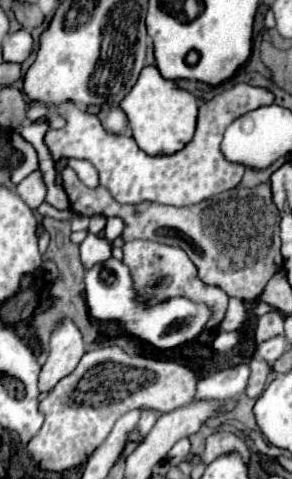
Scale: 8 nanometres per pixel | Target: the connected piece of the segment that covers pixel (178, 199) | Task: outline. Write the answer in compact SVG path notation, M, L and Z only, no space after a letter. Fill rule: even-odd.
M236 83L234 87L212 97L210 101L200 103L194 137L178 153L172 155L148 155L144 151L140 155L140 147L134 141L134 137L108 133L96 115L86 113L82 105L66 101L62 103L66 125L62 129L50 129L46 133L46 145L54 161L58 161L60 157L90 161L100 173L100 185L106 187L110 195L122 205L138 205L144 201L174 207L194 205L222 191L234 189L240 183L244 175L244 165L226 161L224 153L220 151L222 135L234 119L262 105L272 105L274 99L276 99L274 93L264 87Z

